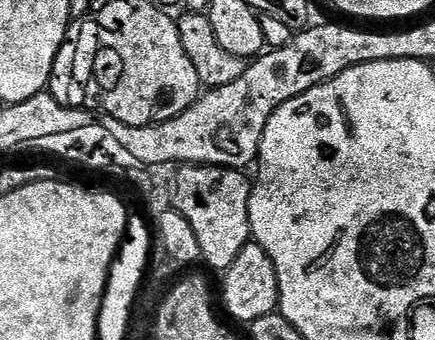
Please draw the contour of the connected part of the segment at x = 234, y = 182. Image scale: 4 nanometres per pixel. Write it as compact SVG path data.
M181 164L176 173L176 201L174 207L194 227L198 247L202 247L202 261L206 266L227 271L238 259L242 247L253 240L250 227L250 195L252 181L247 172L223 169L220 165Z

